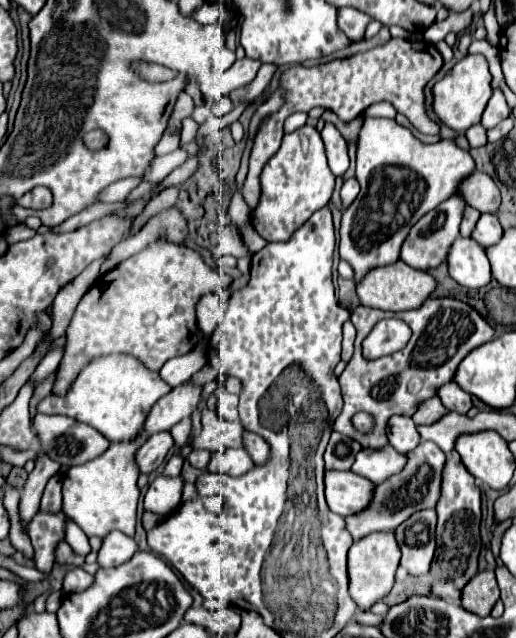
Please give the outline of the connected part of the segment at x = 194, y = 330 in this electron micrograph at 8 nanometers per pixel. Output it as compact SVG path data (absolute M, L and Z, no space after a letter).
M158 237L148 247L144 247L140 253L128 257L118 267L104 273L94 283L94 287L82 297L66 329L66 353L60 363L60 371L58 371L52 391L56 395L62 395L70 387L74 377L80 373L80 369L92 357L108 355L108 353L130 353L136 359L140 359L148 369L160 371L160 367L168 359L188 353L200 341L200 331L198 331L196 315L194 315L196 301L206 293L228 287L230 283L232 283L230 277L208 267L194 249L178 245L178 243L170 243L164 237Z

